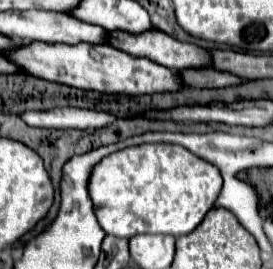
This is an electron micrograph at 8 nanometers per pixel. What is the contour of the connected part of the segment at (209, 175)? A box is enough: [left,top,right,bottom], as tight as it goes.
[88,143,222,239]

